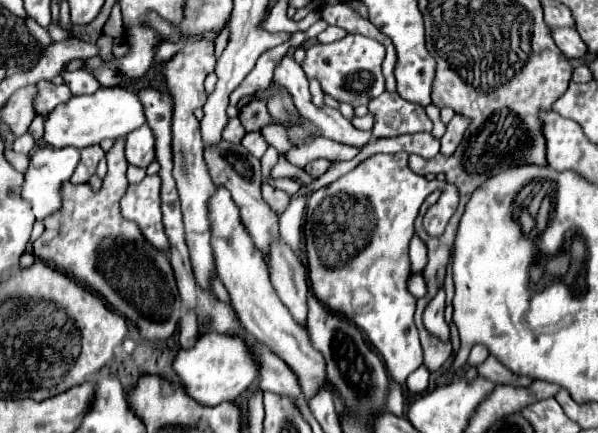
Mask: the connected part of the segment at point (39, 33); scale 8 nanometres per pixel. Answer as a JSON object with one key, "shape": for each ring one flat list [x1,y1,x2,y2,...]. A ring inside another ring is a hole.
{"shape":[[27,17,27,19,23,19,23,23,25,23,25,27,27,27,27,31,37,39,37,41,41,41,41,45,49,45,51,43,51,37,47,35,47,29,43,29,43,27,39,27,31,17]]}

